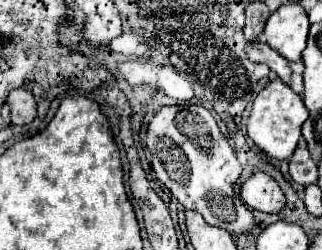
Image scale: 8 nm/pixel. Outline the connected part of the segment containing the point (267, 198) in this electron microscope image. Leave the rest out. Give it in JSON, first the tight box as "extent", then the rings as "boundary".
{"extent":[240,172,286,212],"boundary":[[[266,172],[252,174],[242,184],[240,198],[248,208],[258,212],[280,212],[286,204],[286,196],[280,190],[278,182]]]}

